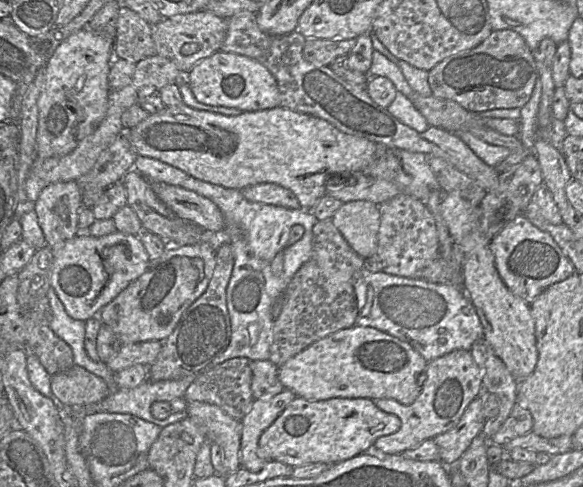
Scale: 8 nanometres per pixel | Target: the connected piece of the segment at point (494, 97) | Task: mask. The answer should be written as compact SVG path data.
M510 29L492 31L478 46L444 59L428 73L433 96L455 101L473 113L521 109L529 101L537 78L534 53L524 38Z

